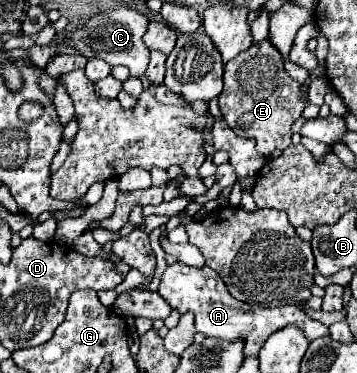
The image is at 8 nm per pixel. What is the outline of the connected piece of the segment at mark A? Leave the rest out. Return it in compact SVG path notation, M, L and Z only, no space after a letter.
M177 261L163 271L161 283L159 283L159 293L171 305L171 309L177 309L179 313L185 313L185 311L195 313L195 327L205 337L217 337L217 339L229 339L229 341L245 339L245 355L247 357L257 355L259 349L263 347L263 343L267 341L267 337L287 325L295 325L295 327L303 329L303 333L311 341L317 337L329 335L329 329L323 323L309 319L295 305L265 309L265 307L253 307L253 305L233 299L233 295L229 295L221 277L211 267L195 269L195 267L185 267L183 263Z

